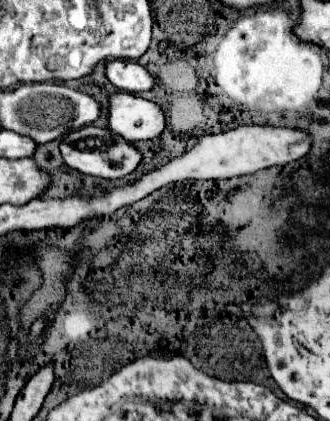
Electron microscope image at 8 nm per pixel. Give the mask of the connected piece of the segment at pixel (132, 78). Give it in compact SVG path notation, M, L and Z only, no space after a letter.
M110 60L106 64L106 78L124 92L146 92L154 88L154 76L134 60Z

